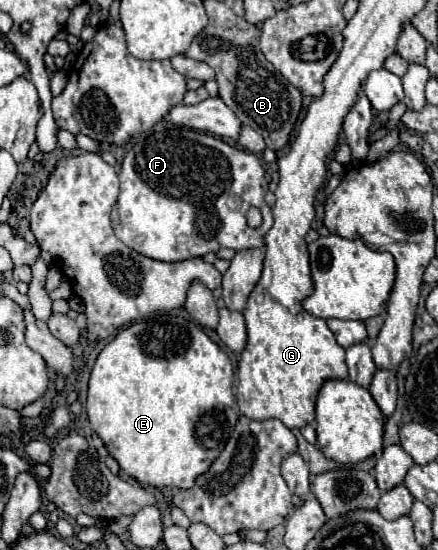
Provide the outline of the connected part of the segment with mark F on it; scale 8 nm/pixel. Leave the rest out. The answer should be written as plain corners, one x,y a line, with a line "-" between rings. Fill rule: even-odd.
169,129
155,131
147,139
135,143
121,161
119,171
121,193
117,208
111,212
111,225
115,235
137,253
157,261
185,261
215,253
221,247
243,251
265,245
265,235
273,225
269,205
263,201
267,193
265,169
255,153
231,147
229,143
193,129
-
257,207
263,215
261,227
253,229
247,225
247,211

